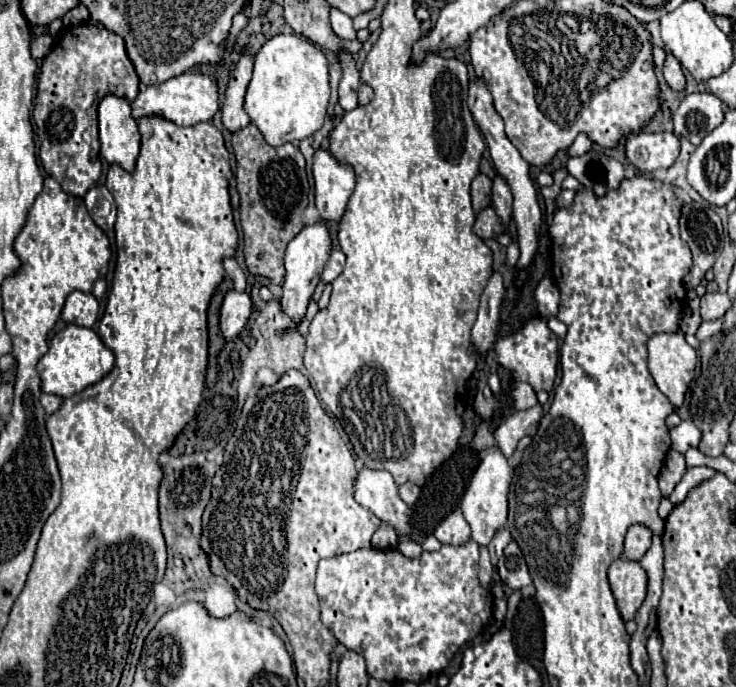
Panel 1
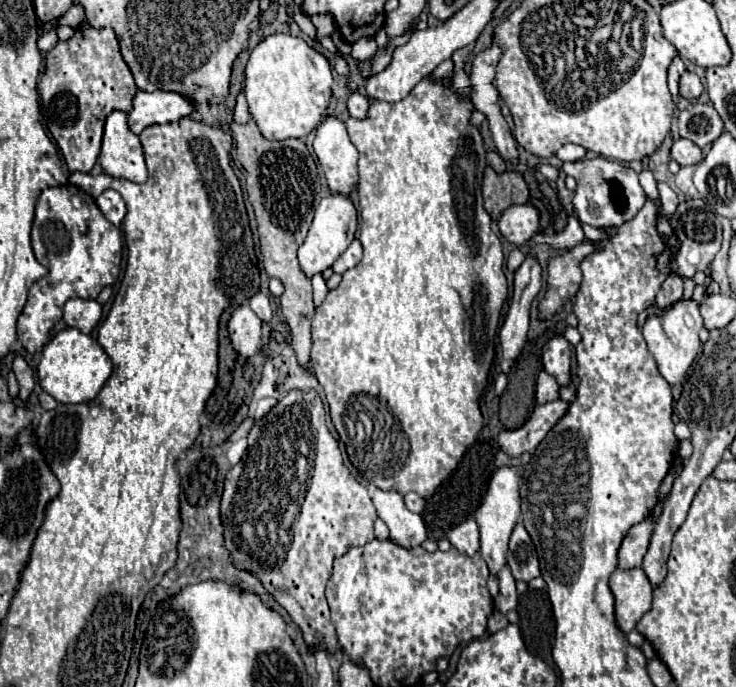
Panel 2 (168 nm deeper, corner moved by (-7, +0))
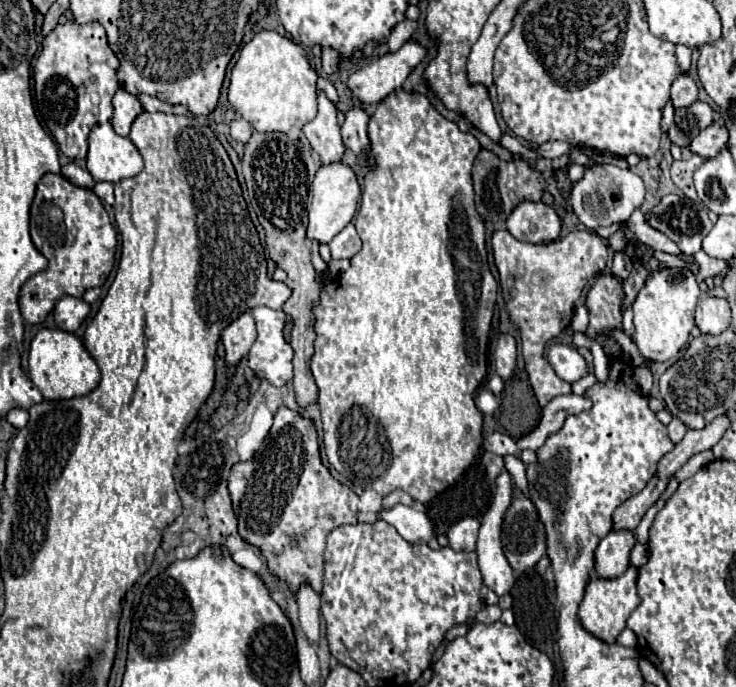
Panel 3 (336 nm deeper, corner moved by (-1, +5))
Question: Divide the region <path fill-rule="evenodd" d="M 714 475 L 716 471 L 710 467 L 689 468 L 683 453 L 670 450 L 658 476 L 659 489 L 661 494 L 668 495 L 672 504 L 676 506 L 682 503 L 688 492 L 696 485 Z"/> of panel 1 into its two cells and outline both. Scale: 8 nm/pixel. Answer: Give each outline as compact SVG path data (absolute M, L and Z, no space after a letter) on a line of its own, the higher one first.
M670 450L665 457L664 466L658 476L659 489L661 494L672 494L676 485L680 483L682 477L689 469L686 465L685 456L675 450Z
M699 466L689 468L680 483L676 485L672 494L669 494L669 499L673 505L678 505L682 503L688 492L691 491L696 485L702 483L702 481L706 481L706 479L710 479L716 475L716 471L710 467Z

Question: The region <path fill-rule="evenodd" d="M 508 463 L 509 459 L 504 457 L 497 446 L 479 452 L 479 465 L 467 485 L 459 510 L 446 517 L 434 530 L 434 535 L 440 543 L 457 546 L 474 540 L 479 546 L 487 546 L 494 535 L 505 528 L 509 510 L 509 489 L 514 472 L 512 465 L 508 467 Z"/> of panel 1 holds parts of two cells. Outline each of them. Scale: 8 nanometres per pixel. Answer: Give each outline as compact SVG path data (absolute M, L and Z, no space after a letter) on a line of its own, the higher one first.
M500 448L479 452L479 465L472 474L464 496L461 499L459 510L464 514L470 526L471 540L479 546L487 546L494 535L506 526L509 510L509 489L514 469L508 467L509 459L504 457Z
M461 510L454 511L434 530L436 539L443 545L464 545L471 540L471 530Z

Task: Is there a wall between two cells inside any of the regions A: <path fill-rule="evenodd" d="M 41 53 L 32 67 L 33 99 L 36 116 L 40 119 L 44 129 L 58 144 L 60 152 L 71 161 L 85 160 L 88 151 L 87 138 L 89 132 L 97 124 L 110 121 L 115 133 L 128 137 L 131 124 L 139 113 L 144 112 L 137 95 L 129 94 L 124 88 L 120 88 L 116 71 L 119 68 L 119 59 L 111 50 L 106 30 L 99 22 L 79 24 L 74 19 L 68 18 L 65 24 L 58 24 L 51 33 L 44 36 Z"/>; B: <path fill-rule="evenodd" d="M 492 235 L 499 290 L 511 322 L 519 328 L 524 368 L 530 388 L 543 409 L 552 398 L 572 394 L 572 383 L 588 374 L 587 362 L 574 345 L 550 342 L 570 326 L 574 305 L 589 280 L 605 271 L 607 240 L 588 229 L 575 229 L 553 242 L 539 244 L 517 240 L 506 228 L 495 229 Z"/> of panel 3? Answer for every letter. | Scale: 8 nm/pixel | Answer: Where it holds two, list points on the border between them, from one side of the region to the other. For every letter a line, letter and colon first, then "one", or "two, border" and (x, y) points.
A: two, border (119, 86), (111, 99), (112, 114), (110, 120)
B: two, border (549, 343), (544, 354), (545, 358), (563, 380), (571, 383)

